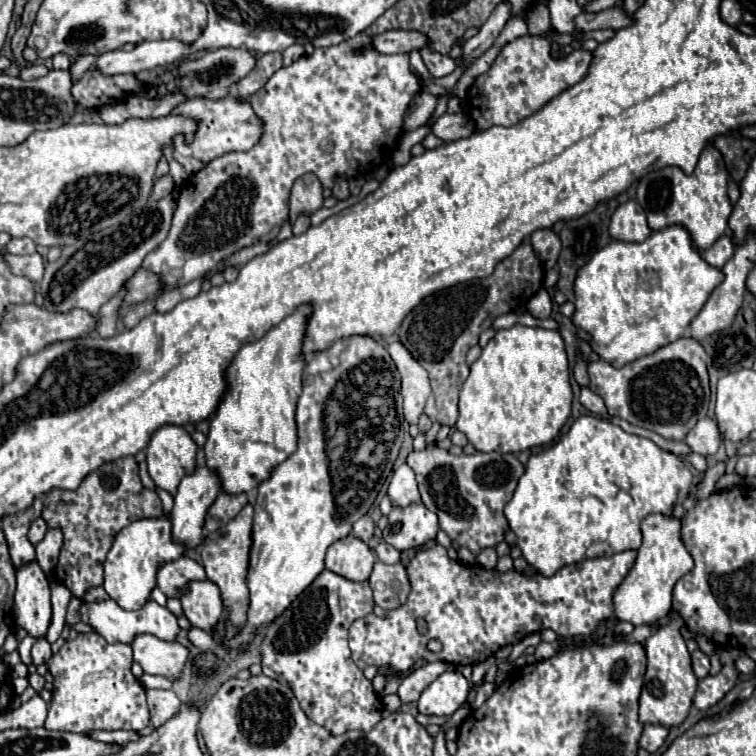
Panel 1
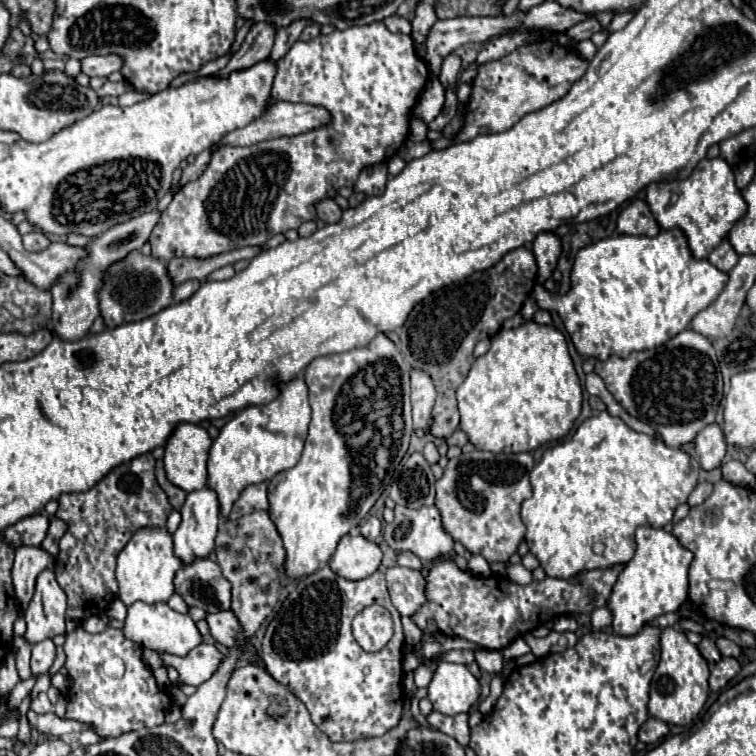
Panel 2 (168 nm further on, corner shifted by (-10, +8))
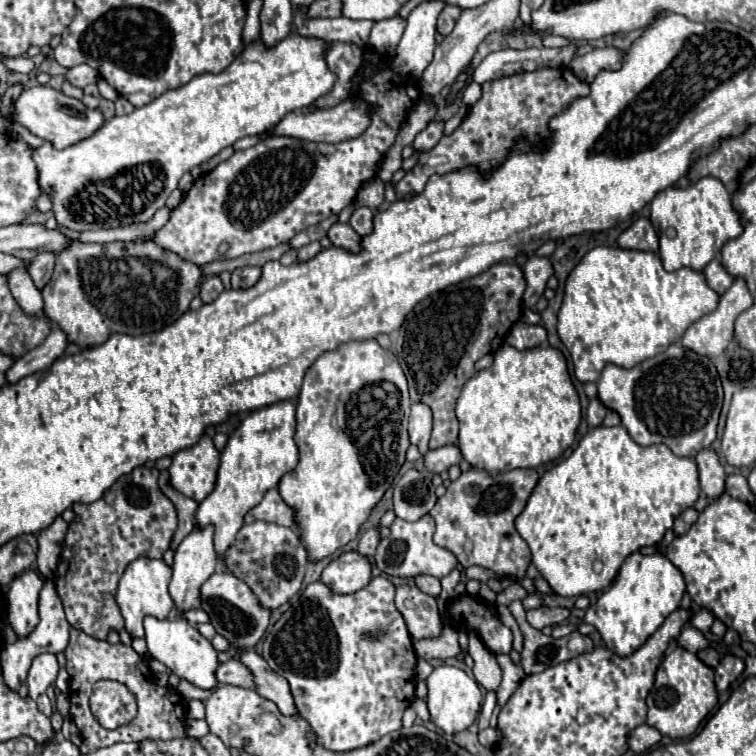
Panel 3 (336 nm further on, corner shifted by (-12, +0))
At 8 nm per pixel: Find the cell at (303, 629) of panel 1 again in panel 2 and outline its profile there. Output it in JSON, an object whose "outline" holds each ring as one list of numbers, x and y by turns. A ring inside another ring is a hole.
{"outline":[[328,566,312,572,310,576,302,578,294,592,286,596,280,610,270,620,260,654,264,658,266,670,286,686,304,706,308,708,312,722,332,740,332,742,352,742,362,738,376,738,384,736,388,730,396,728,402,718,402,704,404,704,404,690,402,690,402,650,404,650,404,632,400,624,400,614,390,602,390,594,386,590,384,574,378,570,364,580,346,580,334,574],[380,604,390,610,394,620,394,636,380,652,366,652,352,636,352,620,354,616,364,610,366,606]]}

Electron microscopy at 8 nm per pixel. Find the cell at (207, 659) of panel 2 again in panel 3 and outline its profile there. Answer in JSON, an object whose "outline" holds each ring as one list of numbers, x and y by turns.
{"outline":[[234,658,218,664,216,680,220,684,234,684,234,686,242,686,242,688,254,688,250,670,244,664,240,664,238,660,234,660]]}

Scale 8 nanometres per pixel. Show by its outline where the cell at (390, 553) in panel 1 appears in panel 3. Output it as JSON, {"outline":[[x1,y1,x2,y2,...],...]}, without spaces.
{"outline":[[414,576,414,584,434,598,440,594,440,580,434,576]]}

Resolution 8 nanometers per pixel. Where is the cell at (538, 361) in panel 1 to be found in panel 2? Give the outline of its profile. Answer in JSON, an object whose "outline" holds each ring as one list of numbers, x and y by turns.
{"outline":[[526,300,526,304,522,306,522,316,526,322,514,330,500,330,492,338,490,350,484,356,476,358,466,380,456,390,460,428,466,432,470,444,474,444,476,450,486,450,494,454,534,452,538,446,546,442,564,438,570,432,574,420,580,416,582,388,572,358,568,354,566,338,560,330,552,326,540,326,532,322,532,314,534,314,534,302]]}

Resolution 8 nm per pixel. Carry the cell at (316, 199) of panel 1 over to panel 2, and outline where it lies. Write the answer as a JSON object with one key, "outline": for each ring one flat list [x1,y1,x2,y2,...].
{"outline":[[330,198,318,202,316,210,318,210,318,218,320,218,324,224,336,224,336,222,340,222,340,218,342,218,342,210,340,210,338,204,336,204,334,200,330,200]]}

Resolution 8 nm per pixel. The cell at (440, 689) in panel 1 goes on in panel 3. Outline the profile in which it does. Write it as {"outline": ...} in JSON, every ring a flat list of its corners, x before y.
{"outline":[[438,666,428,676,426,684,428,684,426,704,430,710,430,720,438,728,442,728,446,734,462,732,478,718,478,712,482,706,482,692,480,692,476,680,470,678,464,670,460,670,456,666]]}

